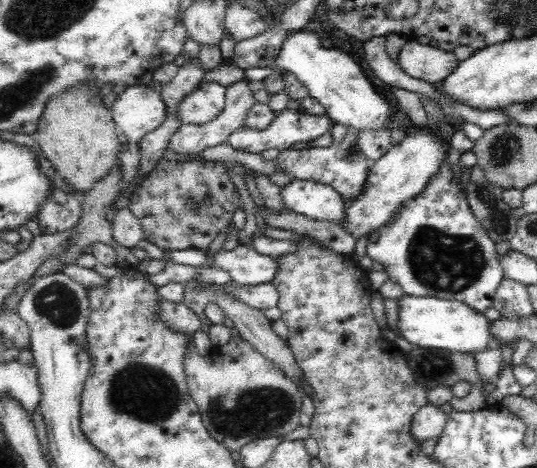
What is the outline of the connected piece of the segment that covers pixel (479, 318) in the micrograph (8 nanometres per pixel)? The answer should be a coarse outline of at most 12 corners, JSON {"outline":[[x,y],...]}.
{"outline":[[434,296],[397,298],[397,331],[417,348],[486,349],[483,313]]}

